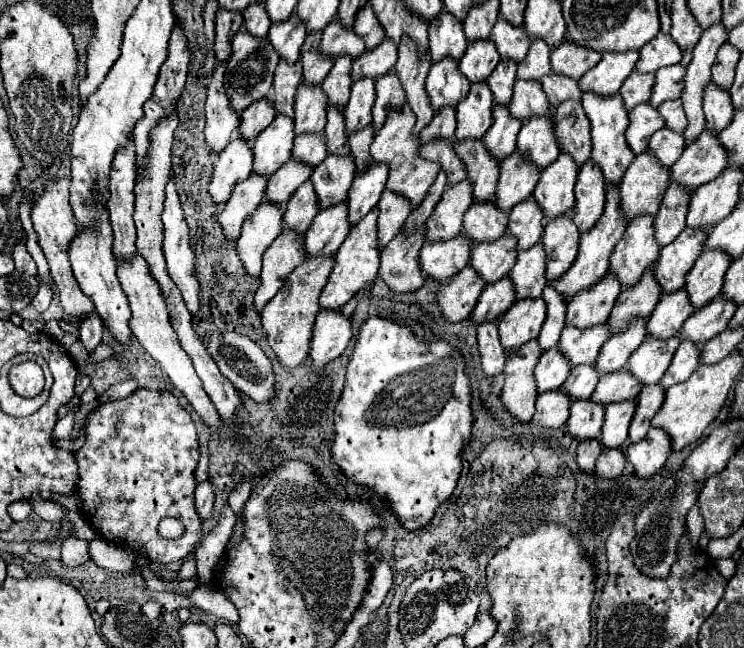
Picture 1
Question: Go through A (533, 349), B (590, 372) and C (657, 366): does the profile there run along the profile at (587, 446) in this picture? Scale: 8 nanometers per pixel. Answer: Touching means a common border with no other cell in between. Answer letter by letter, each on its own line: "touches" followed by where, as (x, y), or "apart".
A: apart
B: apart
C: apart

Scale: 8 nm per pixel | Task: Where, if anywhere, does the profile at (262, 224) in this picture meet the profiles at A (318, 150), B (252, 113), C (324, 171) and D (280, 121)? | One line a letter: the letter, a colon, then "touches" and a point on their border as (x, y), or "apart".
A: apart
B: apart
C: apart
D: apart

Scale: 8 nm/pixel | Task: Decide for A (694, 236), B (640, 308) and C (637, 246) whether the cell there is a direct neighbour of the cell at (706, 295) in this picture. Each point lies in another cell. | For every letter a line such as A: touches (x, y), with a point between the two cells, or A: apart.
A: touches (692, 267)
B: apart
C: apart

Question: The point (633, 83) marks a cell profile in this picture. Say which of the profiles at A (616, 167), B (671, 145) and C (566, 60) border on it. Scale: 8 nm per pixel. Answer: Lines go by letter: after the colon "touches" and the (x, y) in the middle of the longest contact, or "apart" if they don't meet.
A: touches (623, 101)
B: apart
C: apart

